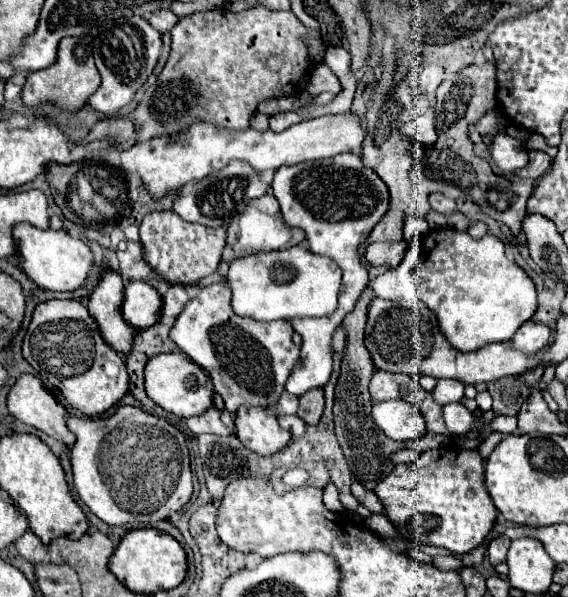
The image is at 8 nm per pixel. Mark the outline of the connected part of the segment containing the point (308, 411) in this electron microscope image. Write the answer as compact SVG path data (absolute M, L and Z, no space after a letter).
M322 388L308 390L306 394L300 396L298 416L300 416L306 424L316 424L316 422L320 420L322 412L324 412L324 390L322 390Z

